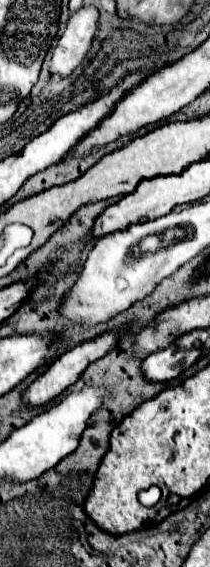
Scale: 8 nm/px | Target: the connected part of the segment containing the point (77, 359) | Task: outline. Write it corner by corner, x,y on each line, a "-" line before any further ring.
106,332
100,338
78,344
70,352
58,356
54,362
50,362
48,370
22,392
22,402
32,408
48,404
68,386
72,386
88,364
104,356
110,348
116,348
116,340
118,340
116,332

